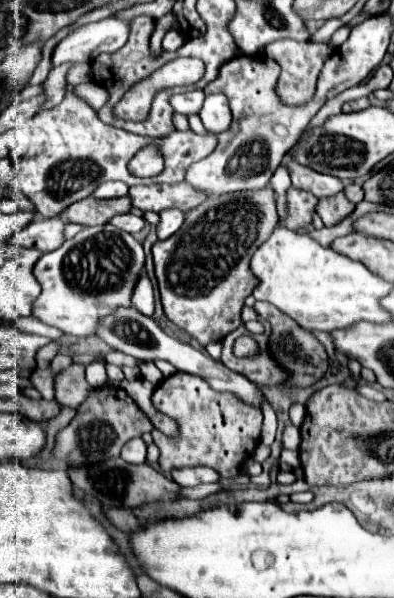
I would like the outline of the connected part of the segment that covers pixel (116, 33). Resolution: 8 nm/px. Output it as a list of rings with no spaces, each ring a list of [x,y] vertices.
[[[107,17],[97,23],[89,23],[69,37],[65,37],[55,53],[53,65],[69,61],[89,61],[101,53],[113,53],[121,49],[129,39],[129,19]]]

